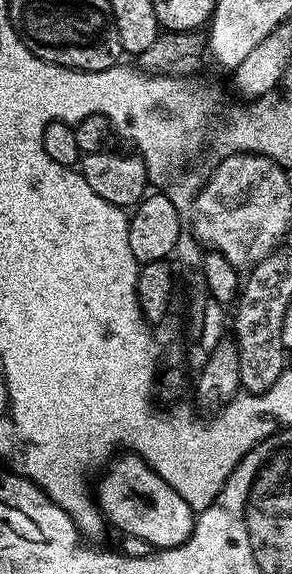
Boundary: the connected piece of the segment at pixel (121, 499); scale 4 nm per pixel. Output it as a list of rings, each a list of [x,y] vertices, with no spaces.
[[[120,453],[110,466],[111,471],[99,482],[99,494],[97,490],[97,505],[104,519],[110,525],[112,522],[121,533],[148,542],[151,545],[148,547],[168,550],[180,546],[195,527],[196,511],[185,504],[185,500],[181,500],[181,496],[177,496],[177,492],[173,492],[138,454]]]

